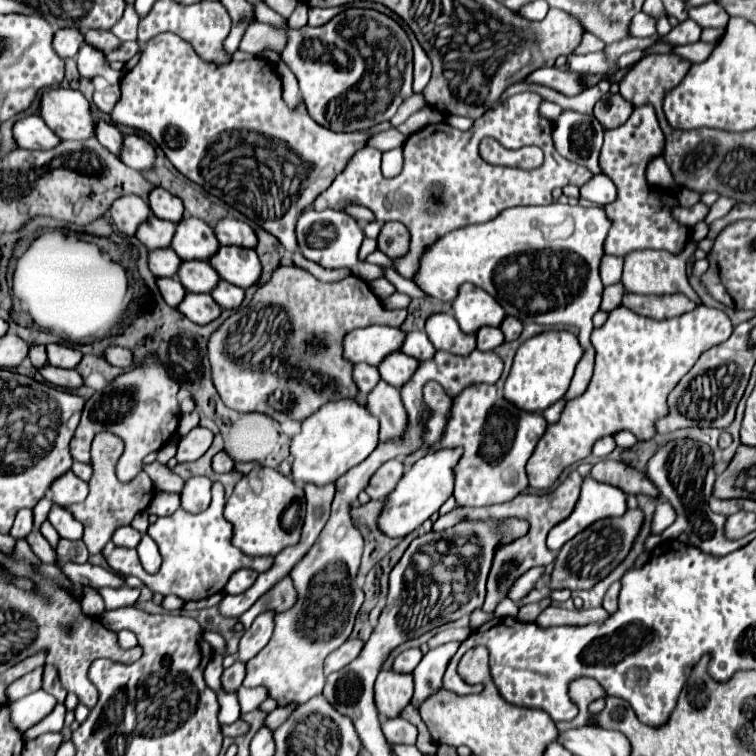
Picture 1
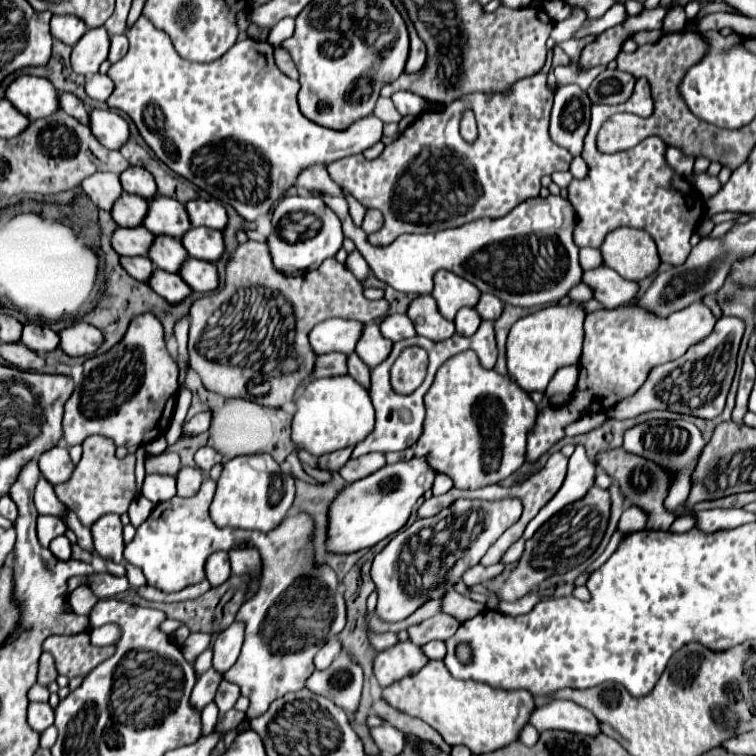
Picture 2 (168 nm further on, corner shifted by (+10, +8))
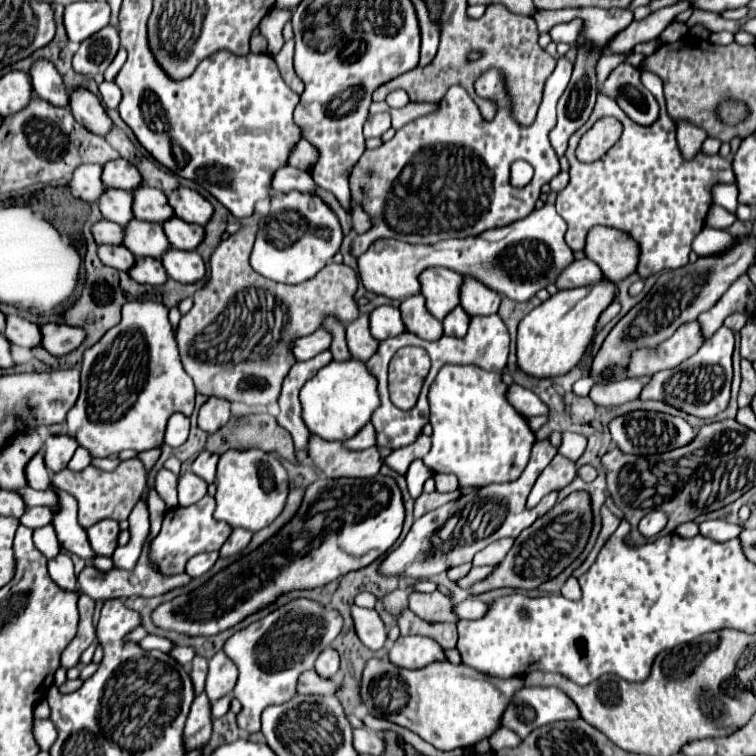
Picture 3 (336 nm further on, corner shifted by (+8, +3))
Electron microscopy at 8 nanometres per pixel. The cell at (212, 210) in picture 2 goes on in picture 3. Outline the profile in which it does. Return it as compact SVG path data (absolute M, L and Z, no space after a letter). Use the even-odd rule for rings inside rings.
M188 187L174 189L174 193L168 195L168 205L174 209L176 217L198 225L206 225L214 211L212 205L198 191Z

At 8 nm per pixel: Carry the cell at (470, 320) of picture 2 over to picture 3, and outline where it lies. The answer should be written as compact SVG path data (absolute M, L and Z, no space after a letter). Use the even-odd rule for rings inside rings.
M454 307L452 313L448 313L442 321L442 327L444 327L444 333L446 335L452 335L452 337L464 337L466 335L466 329L468 329L468 323L470 323L470 317L464 313L462 307Z

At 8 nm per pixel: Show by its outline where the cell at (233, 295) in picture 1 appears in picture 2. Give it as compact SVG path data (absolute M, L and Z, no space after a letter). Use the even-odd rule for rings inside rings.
M188 258L180 270L182 280L196 292L214 292L218 288L216 264Z

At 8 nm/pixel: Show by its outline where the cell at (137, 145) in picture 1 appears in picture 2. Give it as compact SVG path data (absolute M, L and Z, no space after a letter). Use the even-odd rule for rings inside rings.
M92 110L90 130L108 150L120 150L130 138L128 122L112 110Z

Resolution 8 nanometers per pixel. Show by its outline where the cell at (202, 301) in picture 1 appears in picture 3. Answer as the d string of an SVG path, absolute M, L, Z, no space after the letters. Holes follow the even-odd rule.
M154 257L136 259L134 269L130 269L128 275L138 283L148 283L148 285L162 285L166 281L166 271L162 263Z

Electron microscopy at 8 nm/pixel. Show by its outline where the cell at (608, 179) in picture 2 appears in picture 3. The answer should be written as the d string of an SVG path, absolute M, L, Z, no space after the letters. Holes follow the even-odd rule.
M642 71L642 85L656 97L656 101L660 103L660 117L656 123L652 123L650 127L642 127L634 121L630 121L630 117L624 115L624 111L618 107L618 103L612 97L606 97L604 93L598 93L598 101L596 107L590 115L590 119L586 121L586 125L582 125L582 129L578 129L570 141L568 141L568 149L566 149L566 159L570 163L570 181L568 185L558 191L556 195L556 211L558 215L564 217L568 231L566 231L566 243L572 251L580 251L584 247L586 241L586 233L594 227L594 225L604 225L604 227L614 227L620 229L624 233L628 233L638 245L640 245L640 277L650 277L660 273L662 269L678 269L682 265L688 263L688 255L692 251L692 239L702 231L702 223L704 217L712 205L712 189L718 183L736 183L732 165L726 157L716 155L706 155L704 151L698 151L694 159L686 161L678 149L678 141L676 141L676 123L672 121L672 117L668 117L666 113L666 101L662 95L662 81L656 73L652 71ZM612 115L622 123L622 137L618 139L618 143L614 143L614 147L600 157L594 163L580 163L574 155L574 149L578 145L578 139L588 131L588 127L592 127L600 117Z

